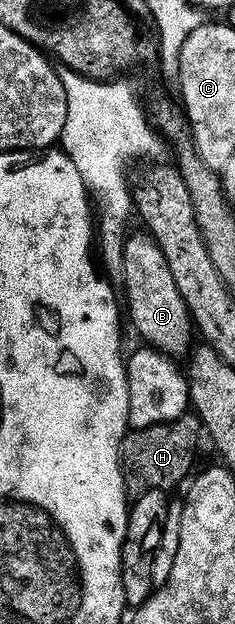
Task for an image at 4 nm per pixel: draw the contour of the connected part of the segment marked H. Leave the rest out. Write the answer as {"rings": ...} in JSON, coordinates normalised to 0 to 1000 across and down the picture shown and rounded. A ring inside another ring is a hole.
{"rings":[[[826,662],[774,665],[736,675],[545,689],[523,699],[515,718],[515,742],[532,750],[536,766],[579,768],[626,780],[753,779],[779,766],[791,769],[817,760],[830,721],[847,716],[847,691],[855,697],[847,667]]]}

